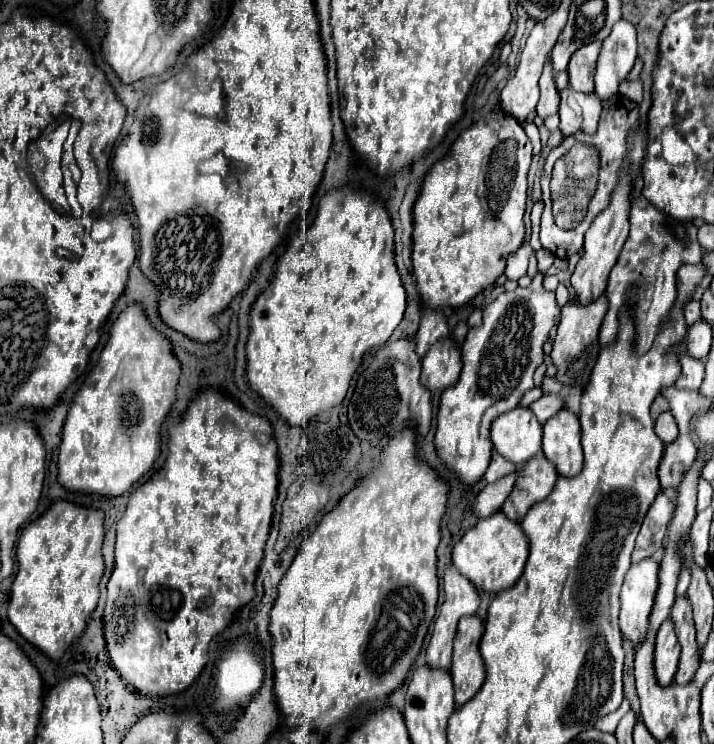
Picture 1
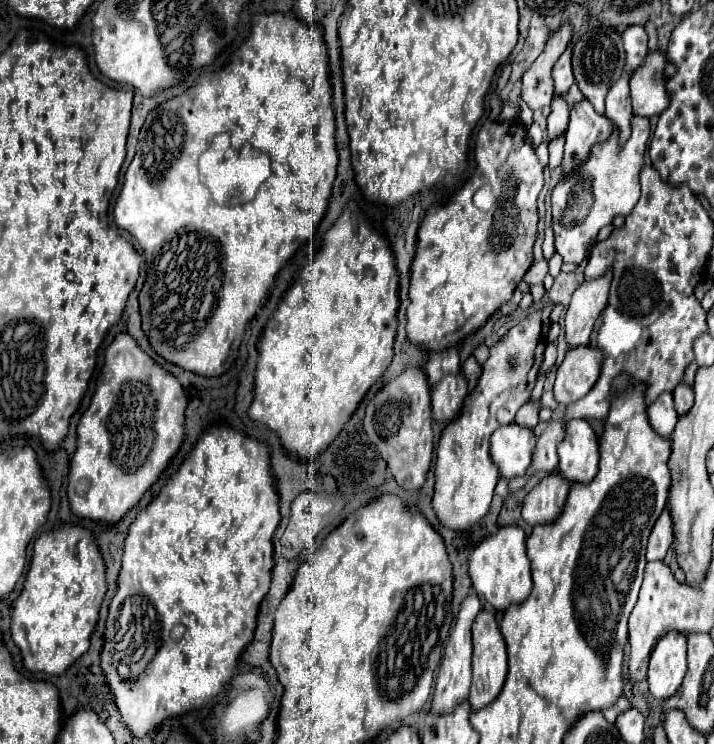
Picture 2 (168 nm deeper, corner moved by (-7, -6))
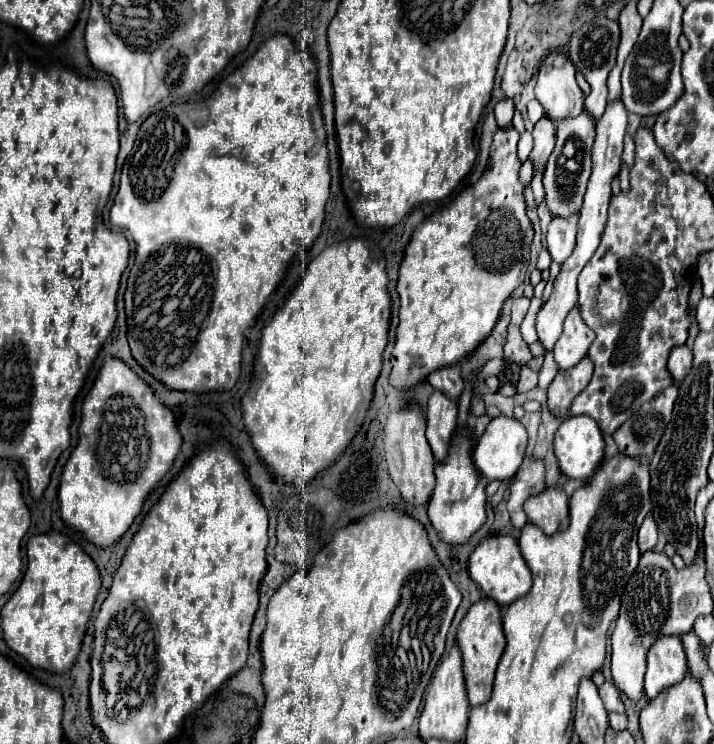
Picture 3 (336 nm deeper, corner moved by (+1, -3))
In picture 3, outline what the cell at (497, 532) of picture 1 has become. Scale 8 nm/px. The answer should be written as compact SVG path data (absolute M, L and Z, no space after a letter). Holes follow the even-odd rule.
M491 535L483 541L479 541L479 545L473 549L471 557L469 557L469 575L471 579L481 587L481 591L493 599L499 607L507 607L511 605L515 599L523 597L529 589L531 589L531 573L529 567L525 563L525 559L521 557L519 545L511 535Z

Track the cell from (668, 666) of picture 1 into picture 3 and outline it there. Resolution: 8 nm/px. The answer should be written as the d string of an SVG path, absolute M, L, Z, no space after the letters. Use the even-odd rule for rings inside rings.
M665 635L659 637L647 653L647 673L645 673L645 695L649 699L657 697L667 687L681 681L687 671L685 649L681 637Z

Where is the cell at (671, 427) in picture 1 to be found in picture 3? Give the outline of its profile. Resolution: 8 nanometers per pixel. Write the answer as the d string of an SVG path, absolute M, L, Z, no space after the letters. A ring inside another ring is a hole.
M687 347L673 349L673 353L671 353L669 361L667 361L667 369L669 369L671 377L673 377L673 383L679 385L685 379L685 375L689 375L691 361L693 361L691 349L687 349Z

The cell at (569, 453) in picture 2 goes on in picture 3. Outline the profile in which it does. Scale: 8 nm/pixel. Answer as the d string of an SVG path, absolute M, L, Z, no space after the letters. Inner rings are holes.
M569 417L555 433L555 457L561 473L571 479L589 479L603 459L603 435L591 417Z

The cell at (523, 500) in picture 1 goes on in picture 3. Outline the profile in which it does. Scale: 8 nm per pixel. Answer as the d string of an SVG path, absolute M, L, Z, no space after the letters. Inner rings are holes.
M545 487L541 493L533 495L524 504L529 523L537 525L545 535L553 535L567 525L567 493L561 487Z

